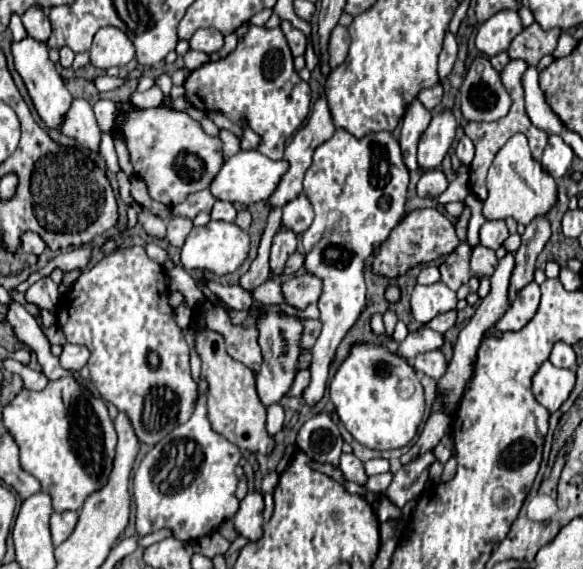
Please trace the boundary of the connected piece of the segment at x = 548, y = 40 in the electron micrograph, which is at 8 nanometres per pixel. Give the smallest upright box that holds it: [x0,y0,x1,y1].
[508,22,562,66]

